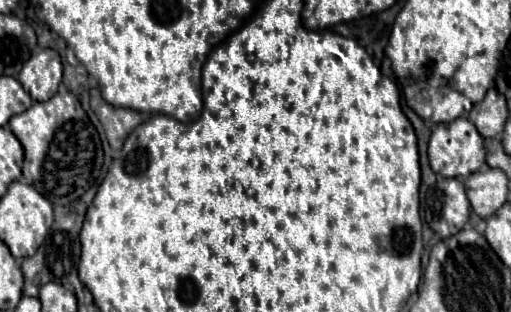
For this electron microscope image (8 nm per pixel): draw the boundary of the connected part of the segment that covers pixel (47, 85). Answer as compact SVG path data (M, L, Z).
M40 50L32 54L18 76L24 90L38 102L50 100L62 82L62 62L56 50Z

